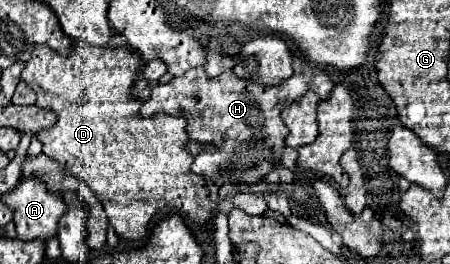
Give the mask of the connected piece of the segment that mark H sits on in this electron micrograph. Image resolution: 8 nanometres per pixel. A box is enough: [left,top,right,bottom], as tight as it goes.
[145,57,333,215]

